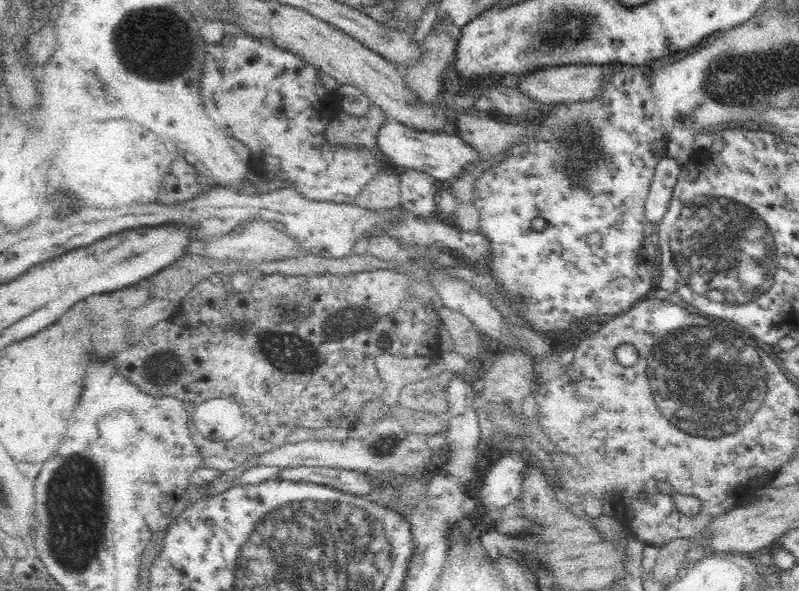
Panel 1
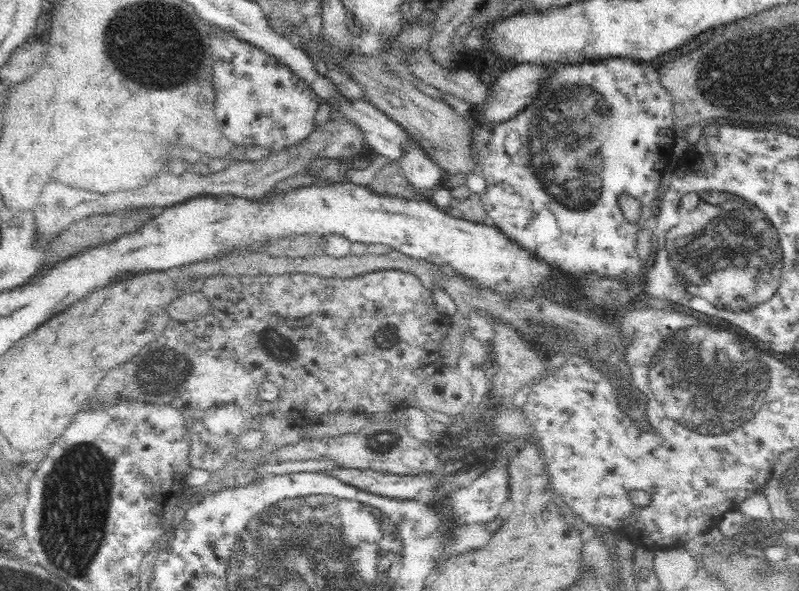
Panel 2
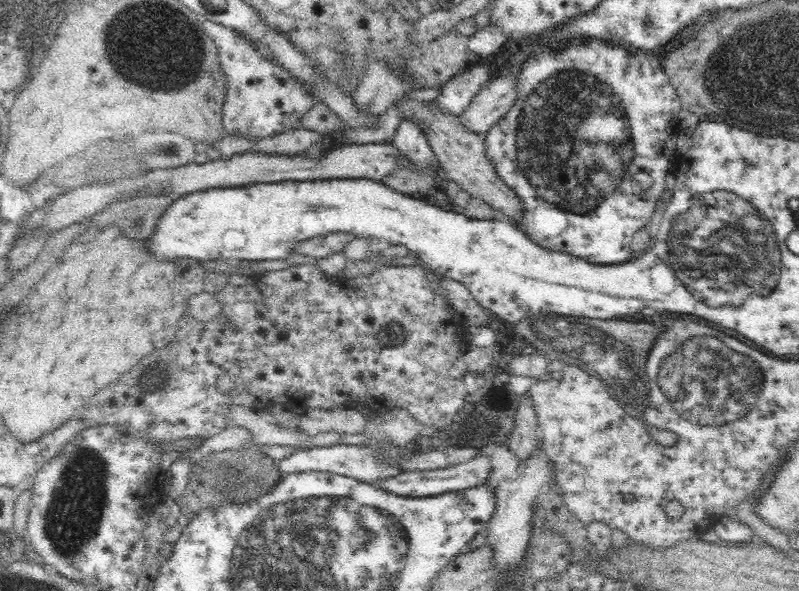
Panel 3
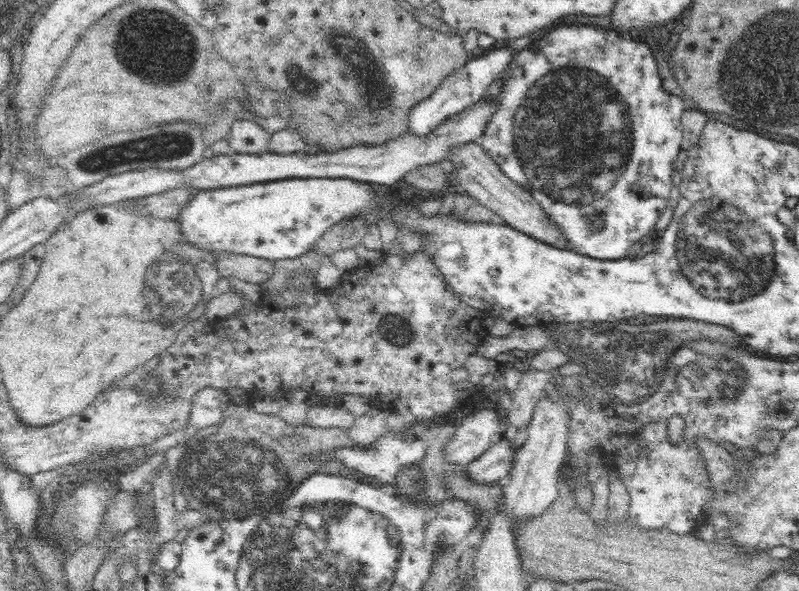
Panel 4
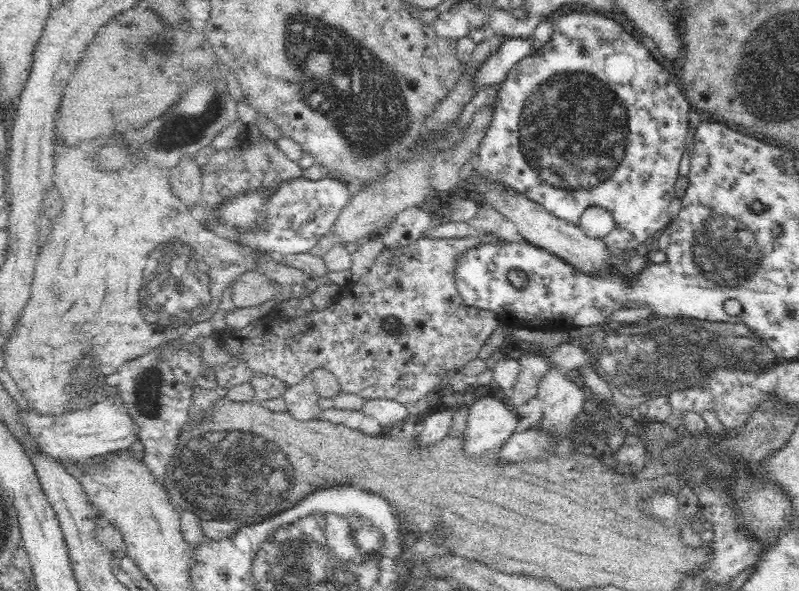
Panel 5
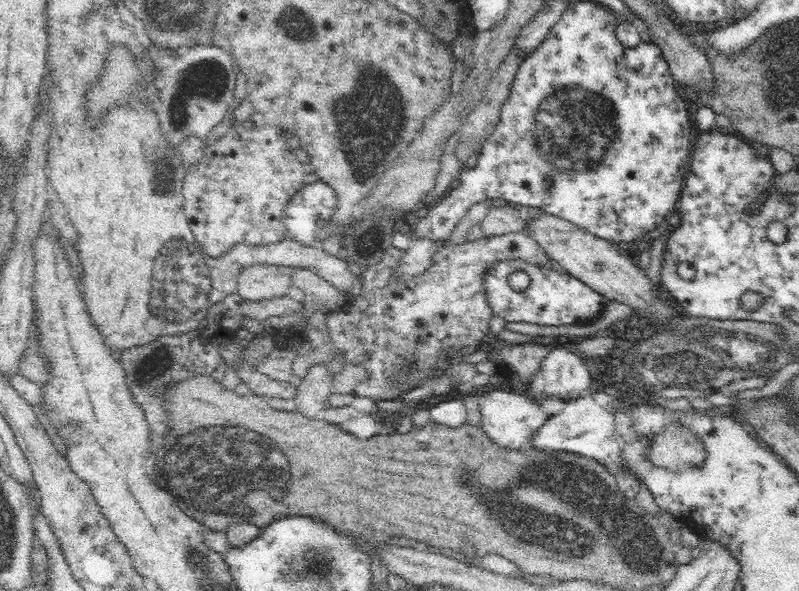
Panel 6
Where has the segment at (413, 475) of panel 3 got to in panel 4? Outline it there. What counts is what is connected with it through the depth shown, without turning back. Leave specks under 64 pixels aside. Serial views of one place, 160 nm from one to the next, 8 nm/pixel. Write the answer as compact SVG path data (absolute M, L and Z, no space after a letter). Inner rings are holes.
M501 436L480 458L476 458L468 466L467 475L472 481L482 485L492 485L497 481L504 482L514 466L516 452L518 449Z

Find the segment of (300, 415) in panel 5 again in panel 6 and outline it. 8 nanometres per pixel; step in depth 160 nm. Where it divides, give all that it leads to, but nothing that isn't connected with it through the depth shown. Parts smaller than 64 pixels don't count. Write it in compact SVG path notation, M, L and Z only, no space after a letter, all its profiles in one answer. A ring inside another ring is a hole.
M324 363L315 364L308 369L307 375L297 386L294 397L299 413L308 419L320 416L324 402L333 392L333 376Z

